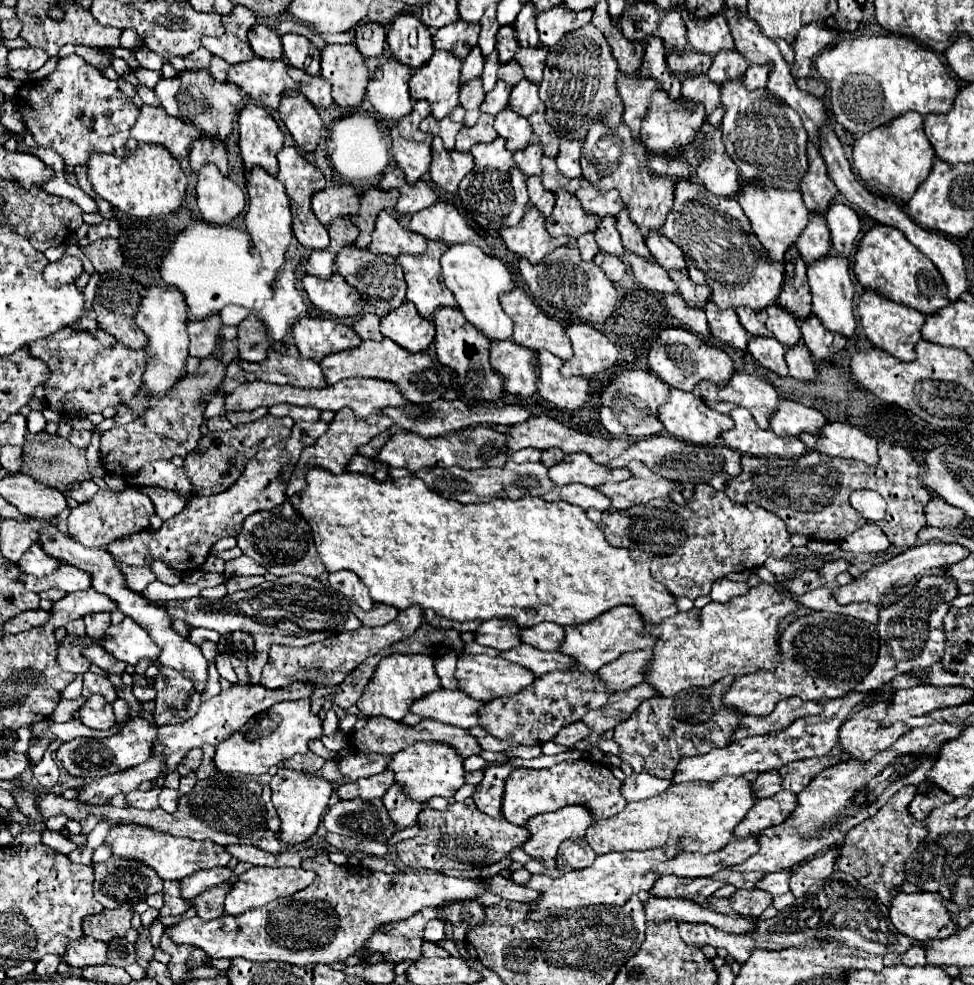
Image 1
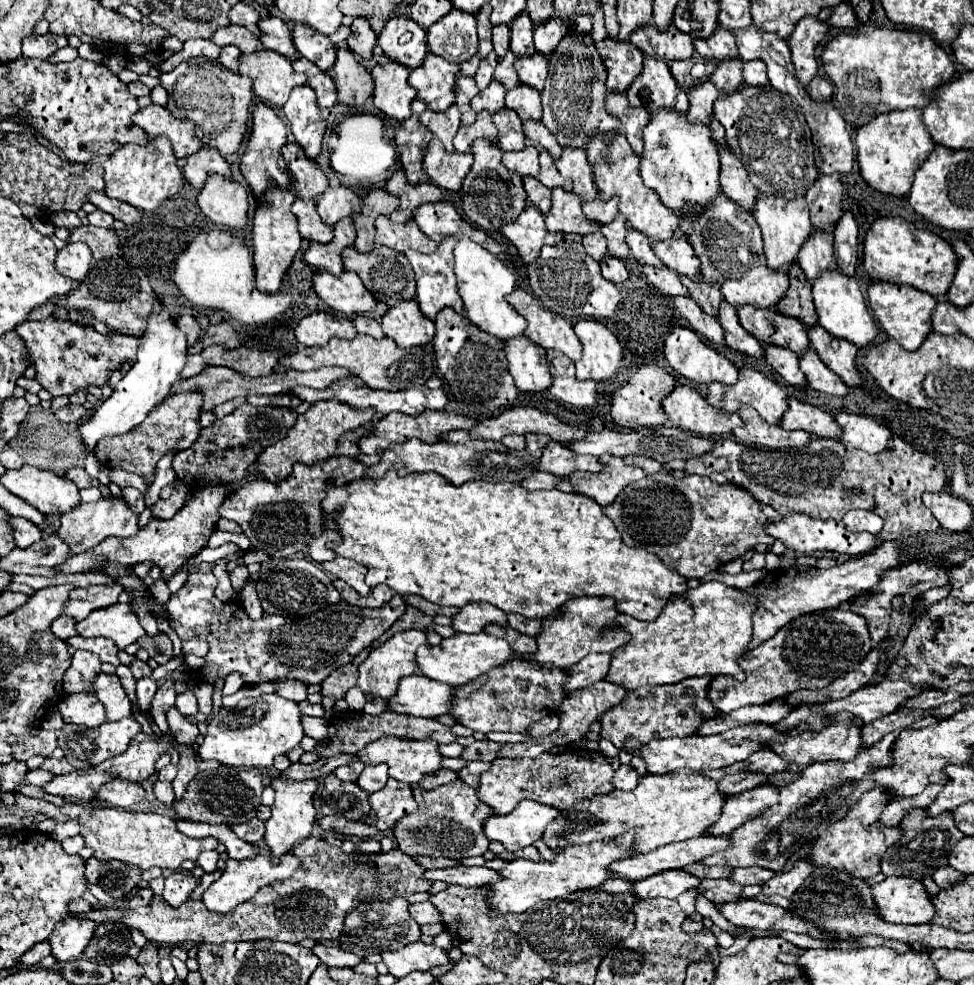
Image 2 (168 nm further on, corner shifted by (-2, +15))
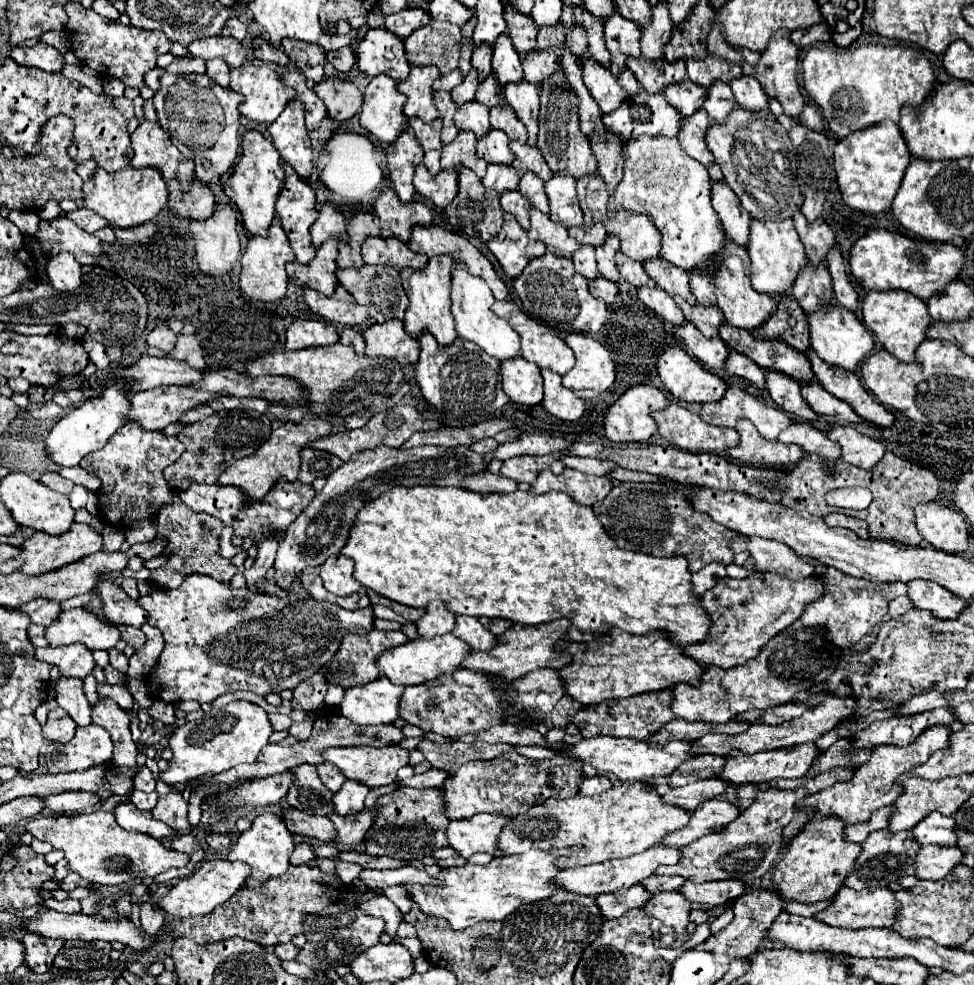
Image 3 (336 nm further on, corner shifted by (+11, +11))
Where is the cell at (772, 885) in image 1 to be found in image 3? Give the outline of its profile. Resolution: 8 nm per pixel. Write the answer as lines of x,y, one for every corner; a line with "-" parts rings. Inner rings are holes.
685,881
679,891
689,897
689,901
695,903
707,903
707,905
721,905
731,903
741,893
745,893
745,883
741,881
711,881
711,883
691,883

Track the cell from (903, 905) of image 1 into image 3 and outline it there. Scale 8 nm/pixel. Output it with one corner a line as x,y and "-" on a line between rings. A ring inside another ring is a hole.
841,887
833,905
819,911
815,917
819,921
825,921
827,925
847,927
847,929
891,927
895,923
899,909
901,909
901,903
895,899
895,893
889,887
885,887
885,889
863,889
863,891
855,891
851,887

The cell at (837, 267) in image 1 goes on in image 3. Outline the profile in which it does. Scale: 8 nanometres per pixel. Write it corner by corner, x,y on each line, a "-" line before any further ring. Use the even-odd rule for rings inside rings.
825,305
817,309
815,313
807,315
809,329
811,329
811,347
817,351
817,355
831,365
855,371
857,365
871,353
875,347
871,331
857,319
857,315
841,305

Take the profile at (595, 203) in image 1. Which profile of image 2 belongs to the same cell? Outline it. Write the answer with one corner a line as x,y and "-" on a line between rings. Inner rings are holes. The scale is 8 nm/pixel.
610,199
610,201
586,201
582,205
582,213
590,219
596,221
598,225
606,225
610,221
614,221
614,217
618,215
618,199

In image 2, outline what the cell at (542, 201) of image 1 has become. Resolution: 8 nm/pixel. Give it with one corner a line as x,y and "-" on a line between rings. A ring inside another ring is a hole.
524,177
522,183
524,183
524,191
526,191
528,199
540,209
542,215
546,215
550,209
550,189
544,187
542,183
538,183
536,177

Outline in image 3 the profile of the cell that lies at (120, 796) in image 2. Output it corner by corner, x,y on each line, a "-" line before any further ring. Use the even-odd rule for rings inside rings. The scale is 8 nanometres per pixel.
67,791
53,797
45,797
47,813
85,813
95,809
101,803
101,797
97,793
83,793
83,791

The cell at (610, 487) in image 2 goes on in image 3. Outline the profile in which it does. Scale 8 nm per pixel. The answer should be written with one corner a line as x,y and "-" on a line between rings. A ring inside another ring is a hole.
565,469
563,475
553,475
549,471
541,473
537,481
531,485
533,493
547,493
547,491
563,491
579,505
595,505
597,501
603,501
603,497
609,495
613,489
613,483
609,477
597,477
587,475
575,469

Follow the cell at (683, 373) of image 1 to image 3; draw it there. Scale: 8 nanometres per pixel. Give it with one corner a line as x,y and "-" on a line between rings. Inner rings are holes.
671,345
661,353
657,361
657,373
667,391
675,399
687,403
717,401
727,391
727,385
719,375
709,373
677,345

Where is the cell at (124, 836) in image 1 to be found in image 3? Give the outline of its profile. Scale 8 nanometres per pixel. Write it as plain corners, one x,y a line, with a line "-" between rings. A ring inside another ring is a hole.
87,811
77,815
39,815
25,825
35,839
49,841
53,849
63,849
69,869
79,873
83,879
99,885
117,885
131,877
157,877
169,867
185,867
189,853
179,853
163,847
161,841
147,833
127,831
117,825
113,813

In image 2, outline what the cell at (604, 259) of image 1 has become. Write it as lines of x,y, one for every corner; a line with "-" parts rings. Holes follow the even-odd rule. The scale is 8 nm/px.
604,257
602,259
602,275
612,281
614,285
622,285
626,279
628,279
628,271
624,267
624,263
616,257

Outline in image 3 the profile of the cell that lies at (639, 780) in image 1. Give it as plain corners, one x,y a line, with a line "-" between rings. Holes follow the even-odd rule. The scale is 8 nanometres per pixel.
595,775
595,777
589,777
581,783
581,795
599,795
603,791
609,791
611,787
613,787
613,783
607,777

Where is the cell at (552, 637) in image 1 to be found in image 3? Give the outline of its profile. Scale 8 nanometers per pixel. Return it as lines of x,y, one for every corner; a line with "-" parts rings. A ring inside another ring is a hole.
479,617
479,621
495,635
503,635
513,623
511,621
501,621
501,619
489,619
489,617

